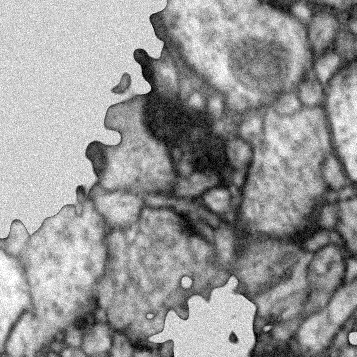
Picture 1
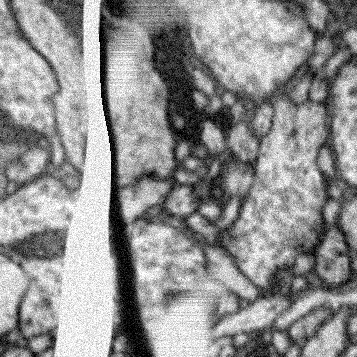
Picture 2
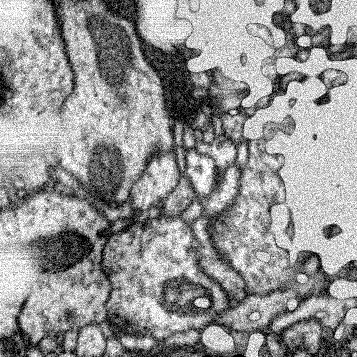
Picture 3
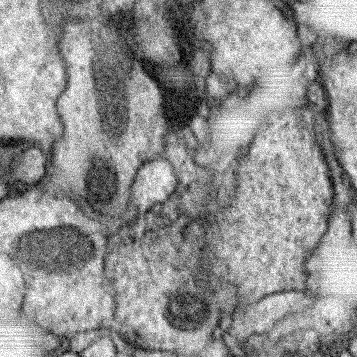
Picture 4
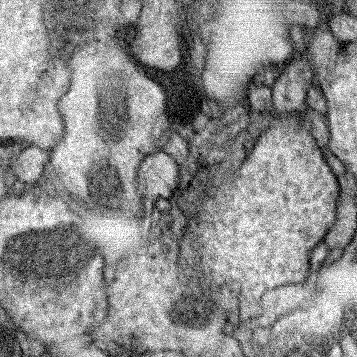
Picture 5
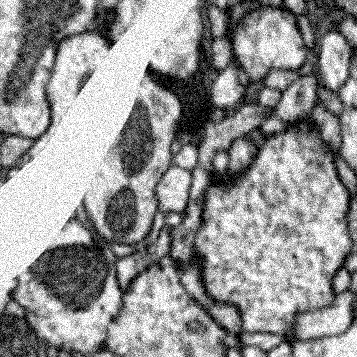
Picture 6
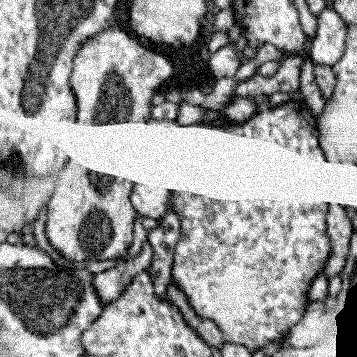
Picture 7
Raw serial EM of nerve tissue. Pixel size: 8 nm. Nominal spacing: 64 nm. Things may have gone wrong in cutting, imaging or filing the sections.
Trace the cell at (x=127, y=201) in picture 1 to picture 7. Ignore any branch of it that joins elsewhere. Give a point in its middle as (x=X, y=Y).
(x=150, y=194)

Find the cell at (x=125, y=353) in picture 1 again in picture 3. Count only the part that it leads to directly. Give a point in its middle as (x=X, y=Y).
(x=114, y=350)

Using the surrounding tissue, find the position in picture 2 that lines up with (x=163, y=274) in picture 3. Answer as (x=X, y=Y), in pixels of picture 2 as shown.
(x=160, y=287)

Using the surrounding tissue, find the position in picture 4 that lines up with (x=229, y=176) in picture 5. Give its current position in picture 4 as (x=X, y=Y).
(x=228, y=175)

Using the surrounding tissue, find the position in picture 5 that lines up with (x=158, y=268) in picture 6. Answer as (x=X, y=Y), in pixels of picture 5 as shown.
(x=149, y=256)

